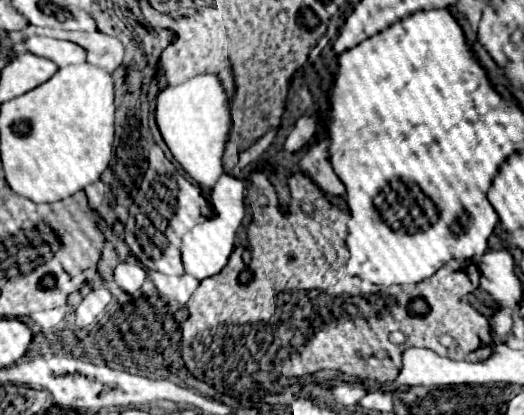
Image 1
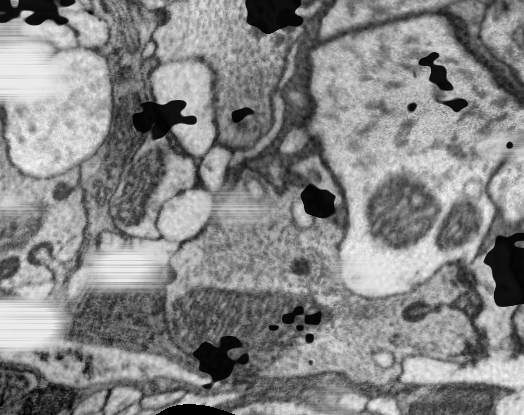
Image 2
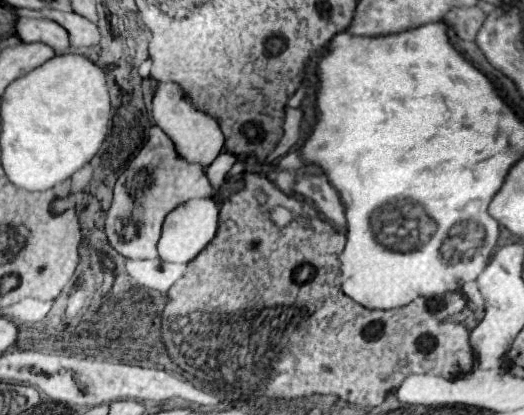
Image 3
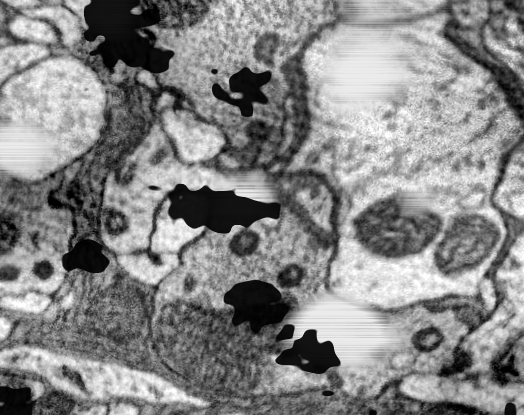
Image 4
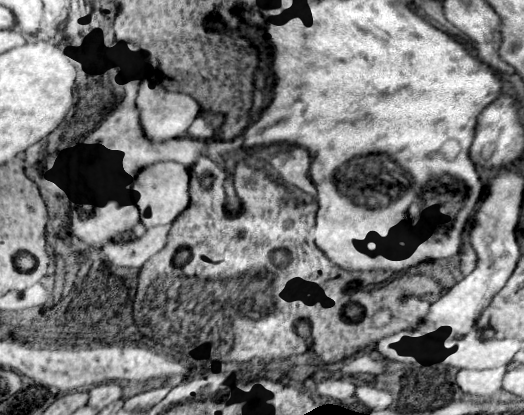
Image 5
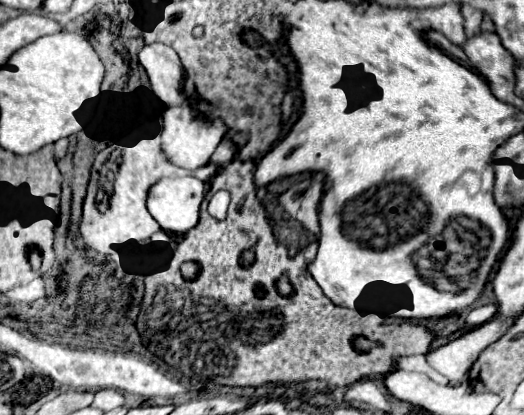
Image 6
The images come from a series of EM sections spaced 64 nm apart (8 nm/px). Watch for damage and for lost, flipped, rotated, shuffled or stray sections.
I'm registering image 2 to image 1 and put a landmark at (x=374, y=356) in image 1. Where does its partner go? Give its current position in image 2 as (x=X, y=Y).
(x=373, y=360)

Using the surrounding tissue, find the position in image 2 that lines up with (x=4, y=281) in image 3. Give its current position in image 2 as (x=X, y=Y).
(x=0, y=264)

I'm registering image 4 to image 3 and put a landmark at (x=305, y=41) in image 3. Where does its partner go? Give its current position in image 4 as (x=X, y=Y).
(x=295, y=40)

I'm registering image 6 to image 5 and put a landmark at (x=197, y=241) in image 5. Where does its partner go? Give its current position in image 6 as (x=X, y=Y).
(x=210, y=260)

